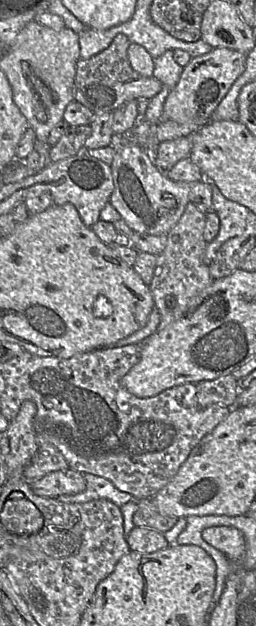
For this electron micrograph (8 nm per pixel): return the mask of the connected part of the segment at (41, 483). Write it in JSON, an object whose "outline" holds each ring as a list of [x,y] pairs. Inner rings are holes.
{"outline":[[[66,469],[51,472],[30,486],[37,496],[57,498],[81,493],[86,489],[87,483],[81,472]]]}

